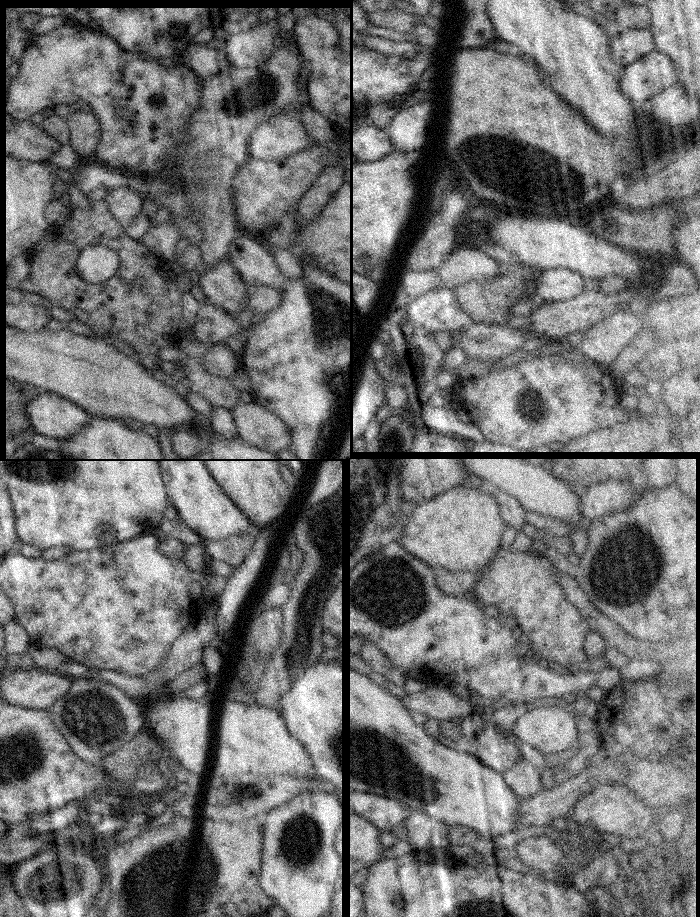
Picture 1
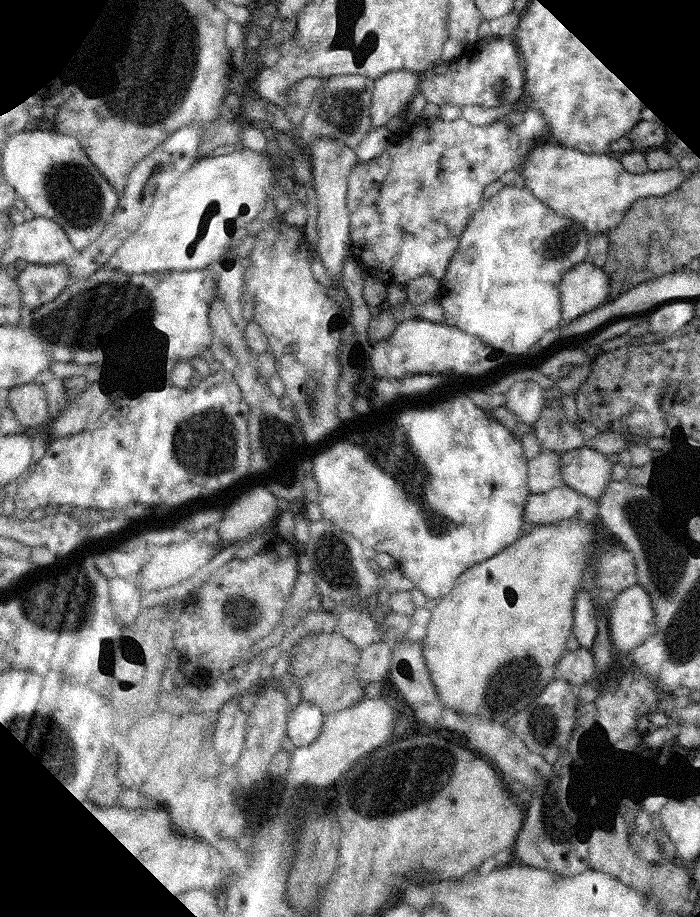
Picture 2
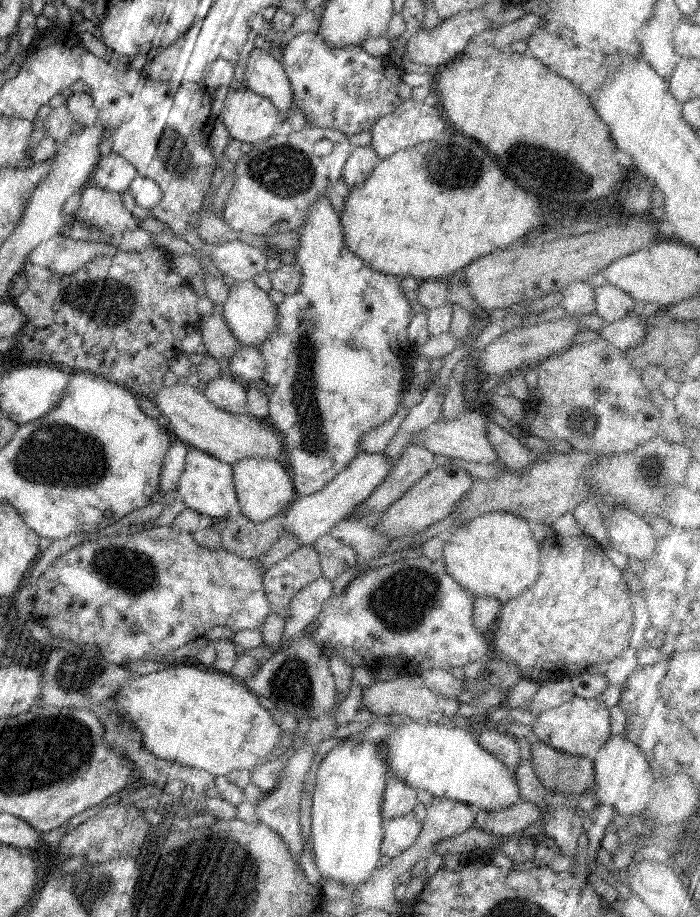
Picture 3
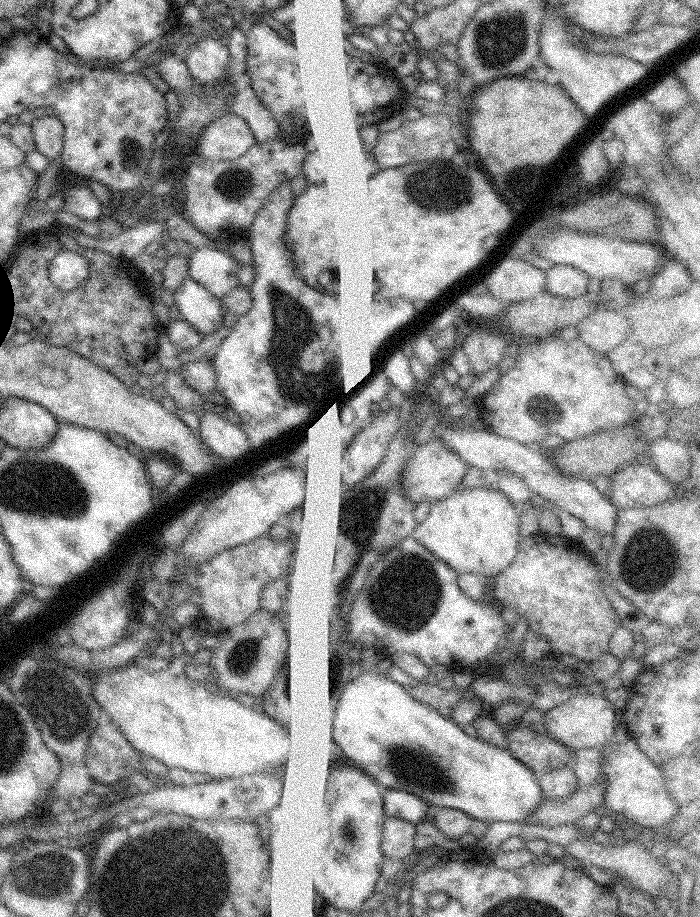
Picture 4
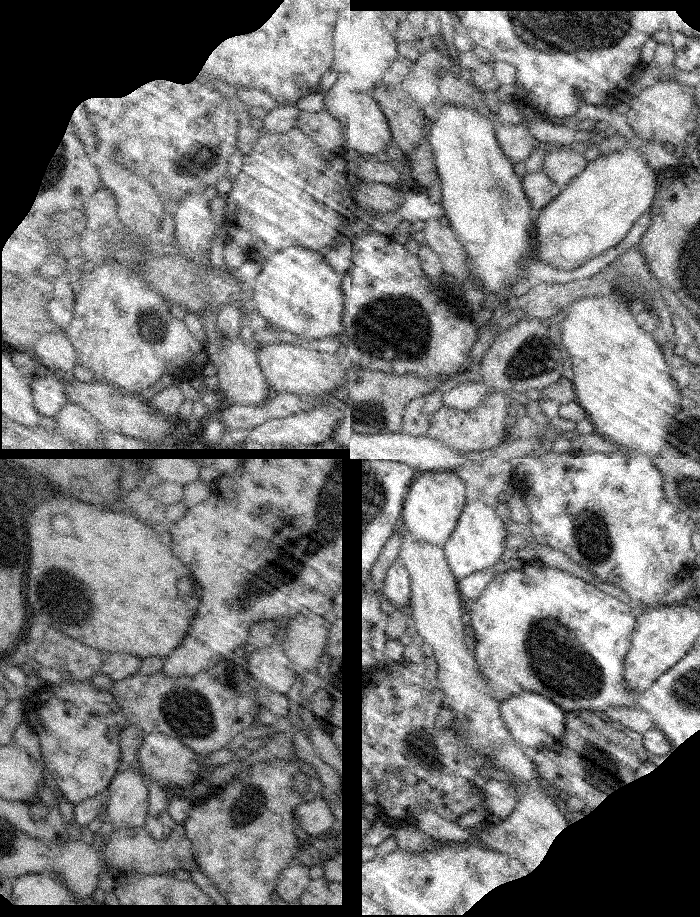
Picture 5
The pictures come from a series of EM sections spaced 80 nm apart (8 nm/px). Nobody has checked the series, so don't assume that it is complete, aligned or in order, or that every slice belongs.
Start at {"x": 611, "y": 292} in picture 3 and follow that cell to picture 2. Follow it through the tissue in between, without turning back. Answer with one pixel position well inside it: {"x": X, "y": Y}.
{"x": 305, "y": 720}

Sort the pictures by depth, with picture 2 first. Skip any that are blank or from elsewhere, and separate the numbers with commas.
2, 1, 4, 5, 3

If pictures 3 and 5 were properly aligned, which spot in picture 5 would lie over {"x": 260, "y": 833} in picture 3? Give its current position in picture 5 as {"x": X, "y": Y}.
{"x": 663, "y": 267}

